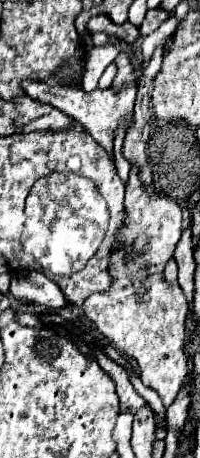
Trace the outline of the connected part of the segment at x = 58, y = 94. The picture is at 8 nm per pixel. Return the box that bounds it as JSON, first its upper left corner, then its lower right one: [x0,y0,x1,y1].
[22,79,136,155]

